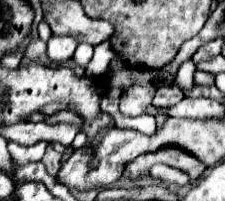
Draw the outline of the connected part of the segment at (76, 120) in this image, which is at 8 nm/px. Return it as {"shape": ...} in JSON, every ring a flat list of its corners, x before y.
{"shape":[[60,111,57,114,50,116,49,119,47,119,47,123,51,123,51,125,56,125,60,122,75,124,80,128,80,131,83,130,83,119,81,119,79,116,75,115,71,111]]}

